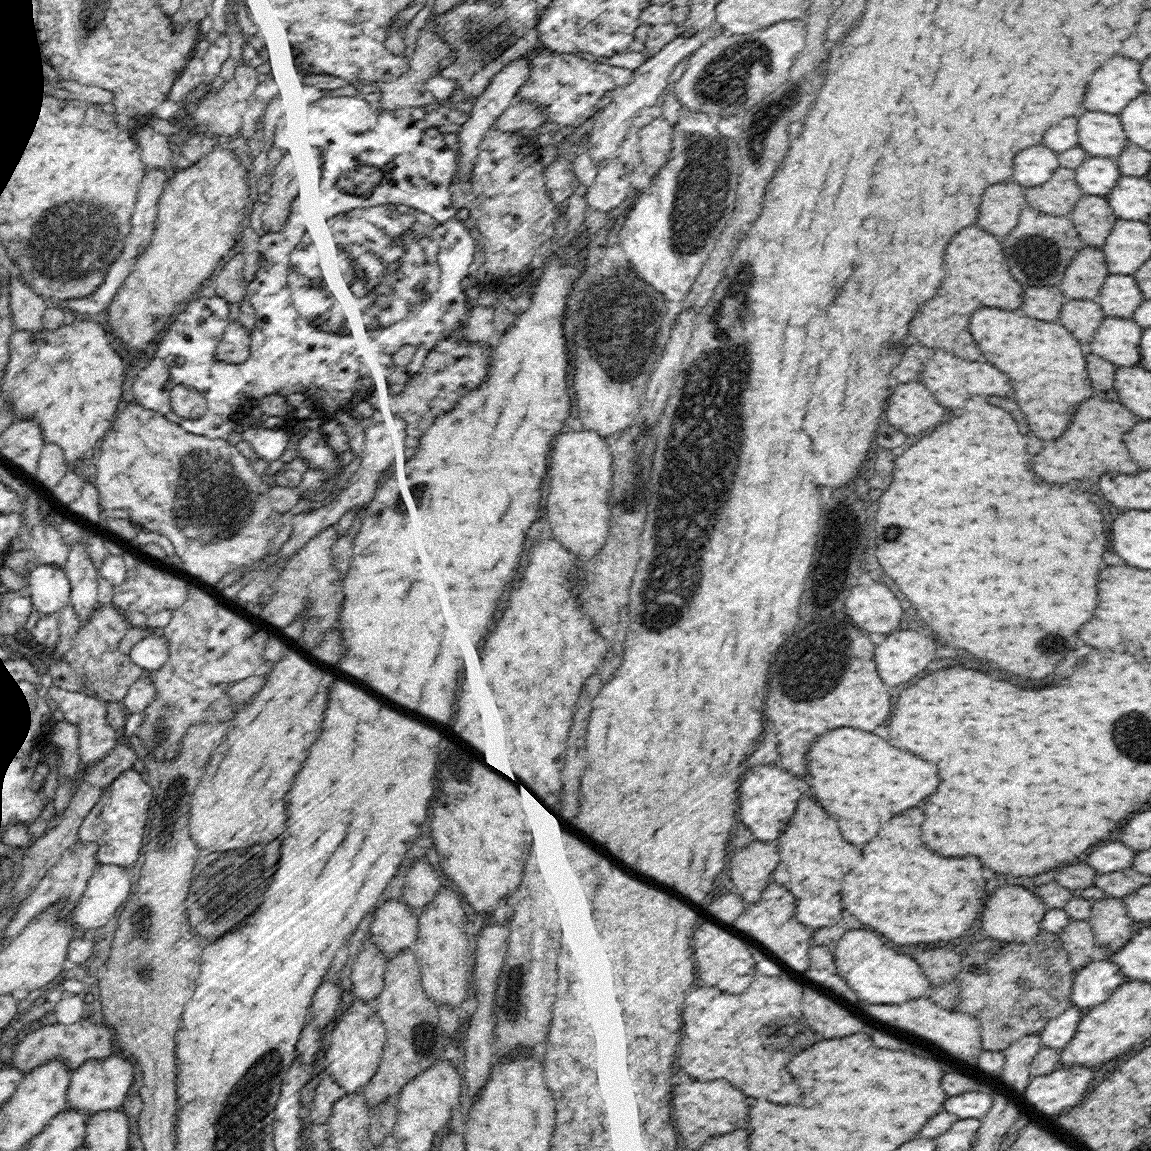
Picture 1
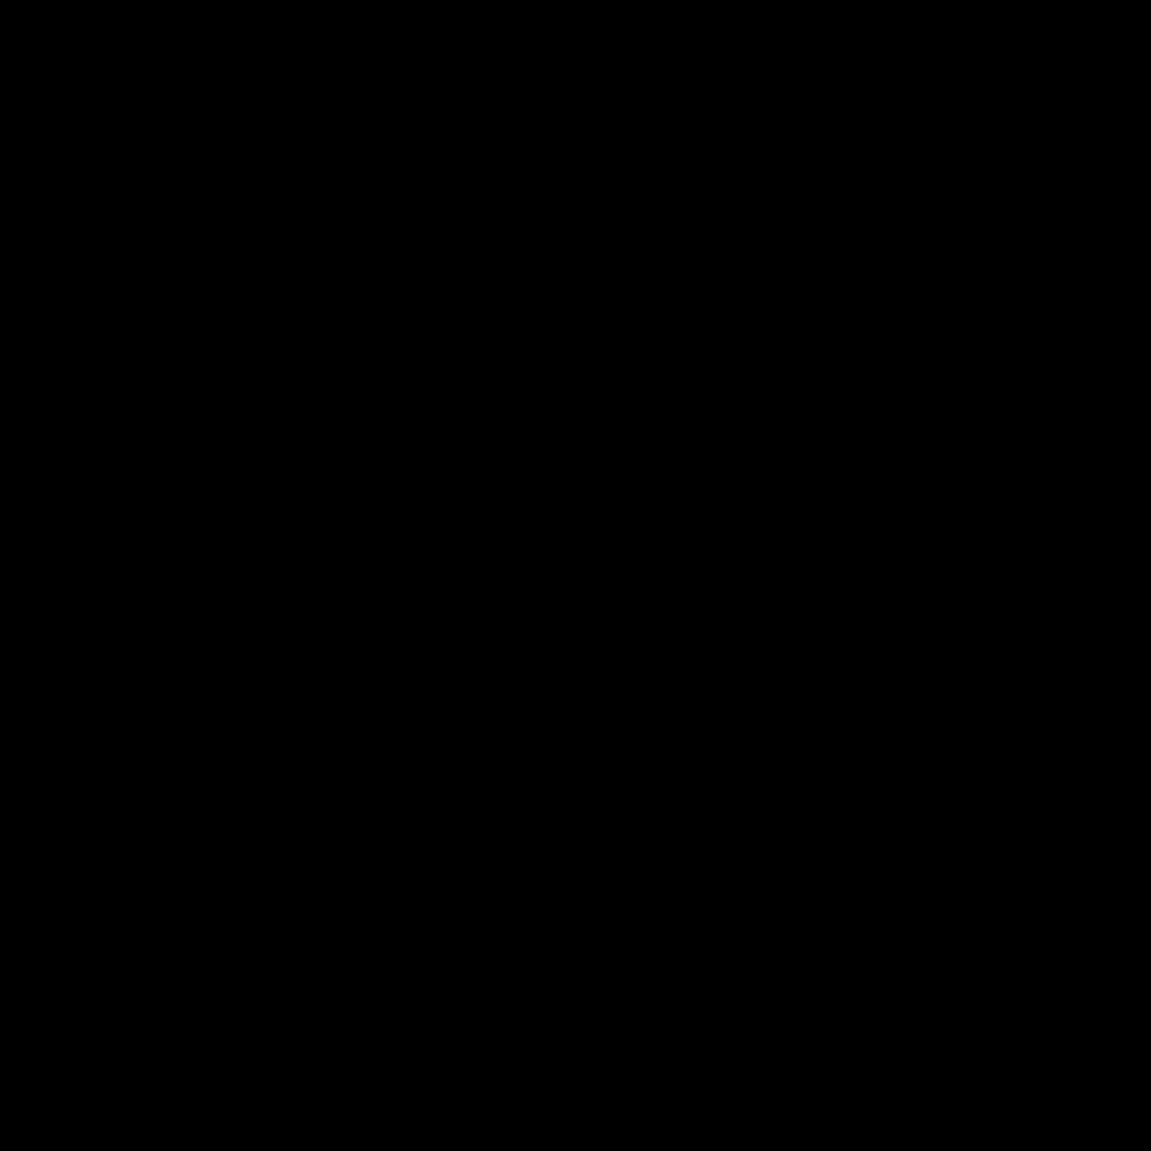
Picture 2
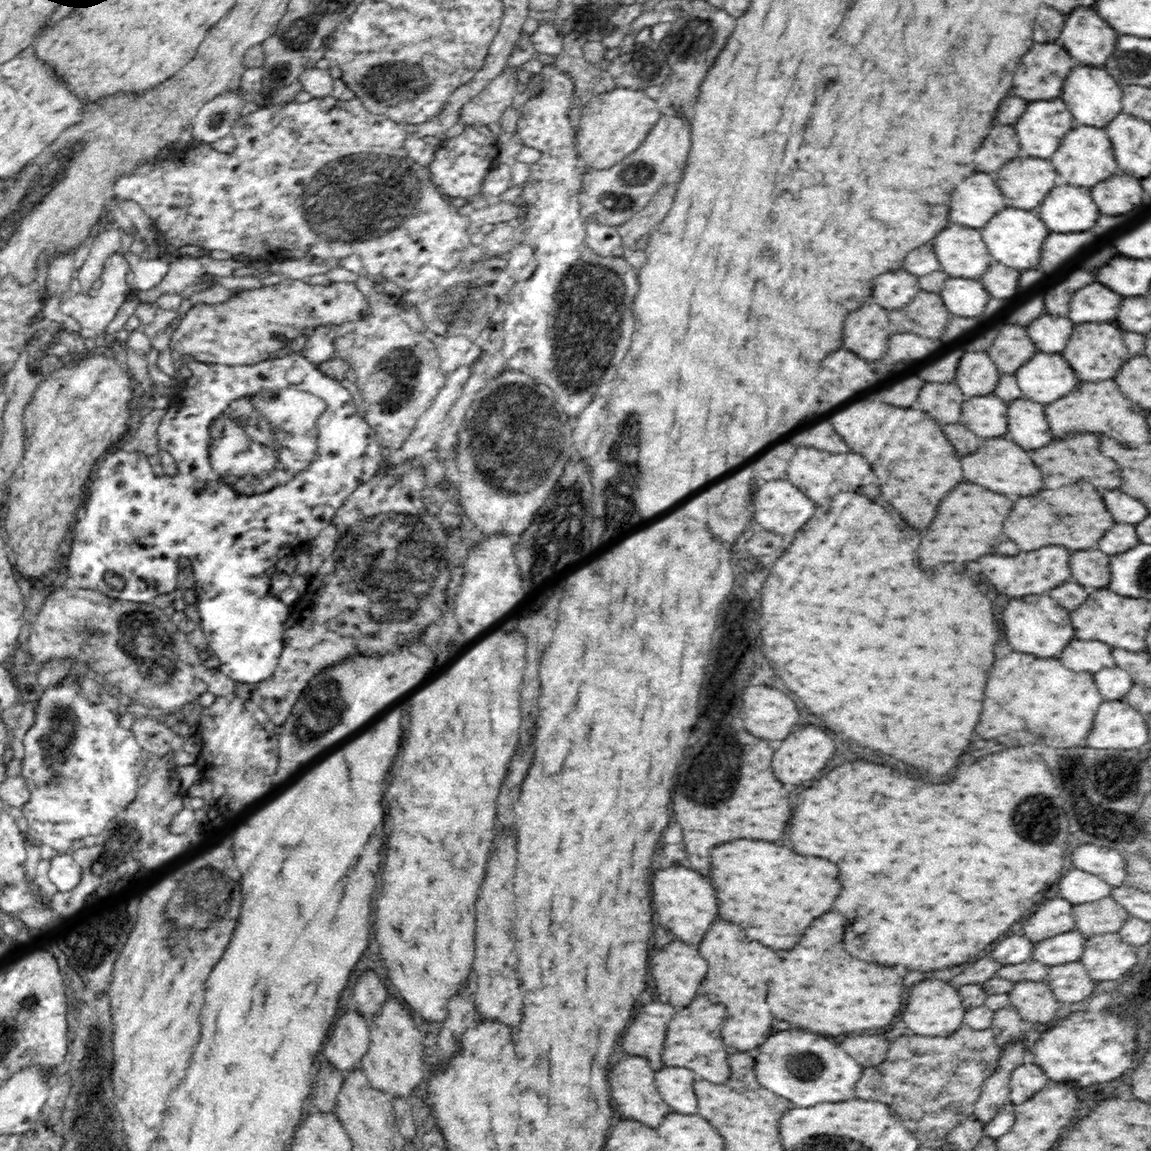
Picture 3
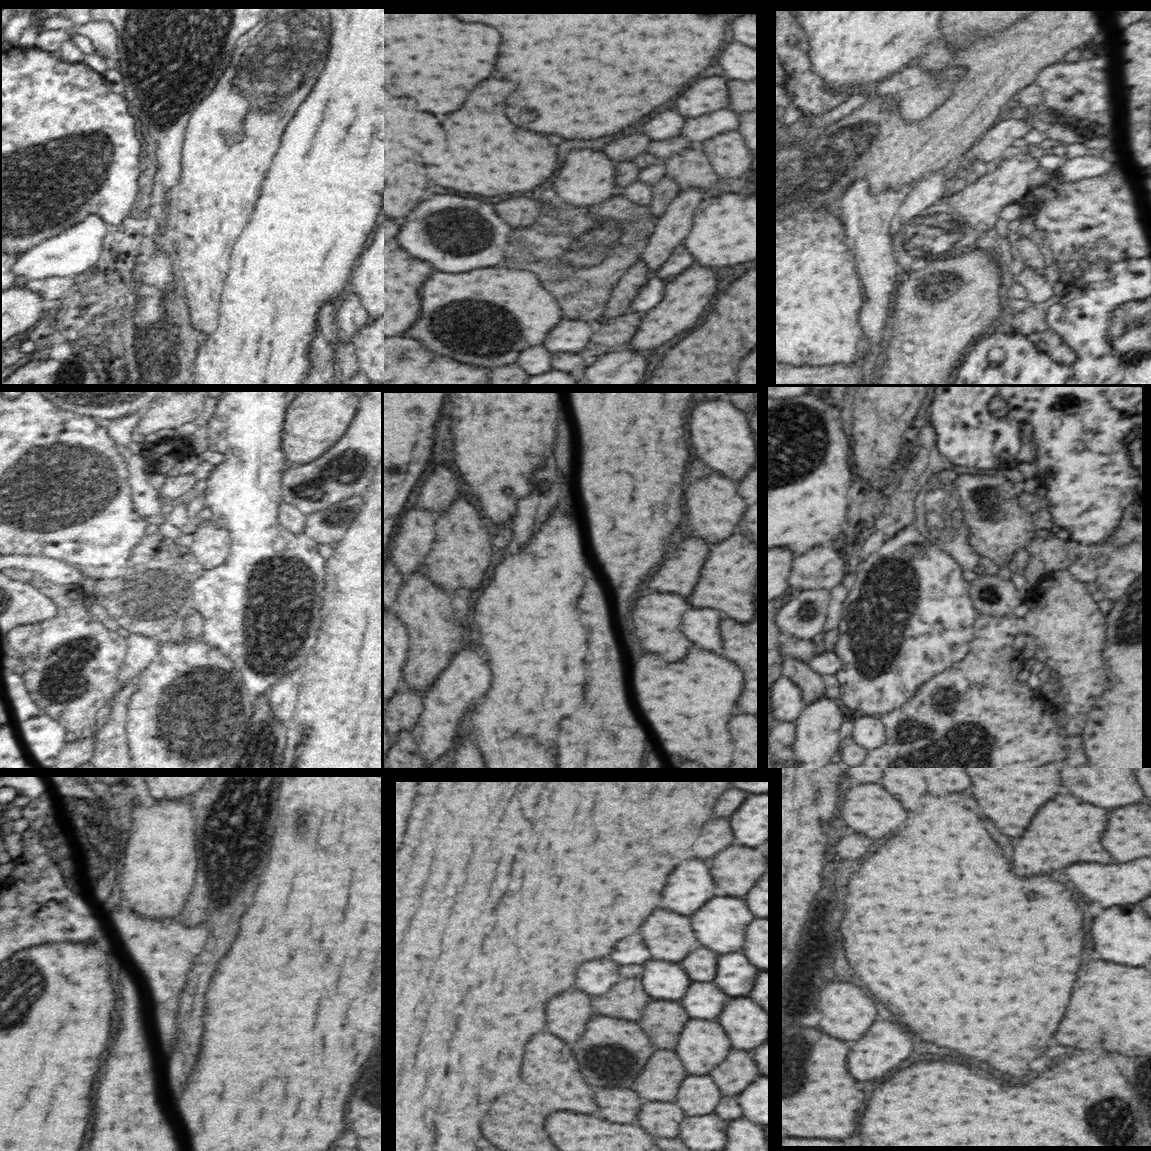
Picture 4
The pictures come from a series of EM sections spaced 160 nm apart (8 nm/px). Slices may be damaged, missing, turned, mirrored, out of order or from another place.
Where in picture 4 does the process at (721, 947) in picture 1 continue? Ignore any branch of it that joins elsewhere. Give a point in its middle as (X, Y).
(657, 618)

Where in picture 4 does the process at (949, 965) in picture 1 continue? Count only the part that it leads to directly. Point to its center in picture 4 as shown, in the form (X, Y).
(521, 213)

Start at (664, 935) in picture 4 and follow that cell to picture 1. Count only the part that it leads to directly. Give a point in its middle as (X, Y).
(1100, 135)

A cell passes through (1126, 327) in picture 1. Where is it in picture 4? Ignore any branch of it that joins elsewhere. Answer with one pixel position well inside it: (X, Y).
(702, 1133)

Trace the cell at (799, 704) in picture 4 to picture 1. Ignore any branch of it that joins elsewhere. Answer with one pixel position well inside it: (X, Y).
(51, 591)

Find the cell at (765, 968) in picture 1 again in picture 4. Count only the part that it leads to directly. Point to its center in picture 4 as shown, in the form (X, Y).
(702, 626)

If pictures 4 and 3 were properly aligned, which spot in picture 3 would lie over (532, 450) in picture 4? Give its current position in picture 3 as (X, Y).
(455, 928)

